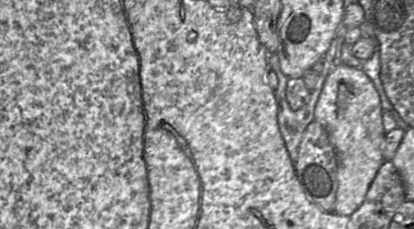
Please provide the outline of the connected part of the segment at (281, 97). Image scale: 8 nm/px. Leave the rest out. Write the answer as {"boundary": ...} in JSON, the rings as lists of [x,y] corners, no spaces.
{"boundary":[[[342,19],[335,31],[330,47],[325,54],[327,63],[320,73],[315,88],[311,91],[310,100],[298,110],[292,110],[287,102],[286,86],[288,77],[284,75],[281,70],[277,53],[268,53],[269,63],[278,79],[278,85],[274,90],[274,96],[277,105],[279,129],[292,162],[297,160],[303,134],[308,124],[314,120],[316,103],[329,72],[332,67],[337,64],[337,62],[335,62],[336,49],[338,48],[338,51],[340,51],[340,48],[342,48],[347,29],[348,27],[344,25]]]}

